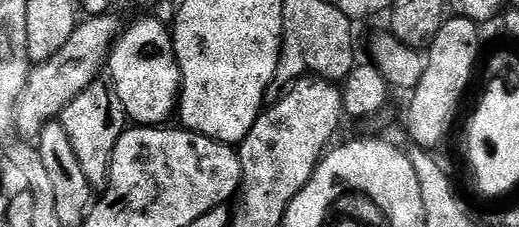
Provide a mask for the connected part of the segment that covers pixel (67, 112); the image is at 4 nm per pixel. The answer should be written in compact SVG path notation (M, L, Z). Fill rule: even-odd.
M99 80L84 88L84 92L80 92L80 96L76 96L76 100L64 108L60 121L64 132L68 132L68 140L72 140L72 149L80 160L80 168L84 168L88 184L92 188L105 187L110 180L116 144L128 128L126 109L124 104L120 104L120 96L116 96L113 85Z

